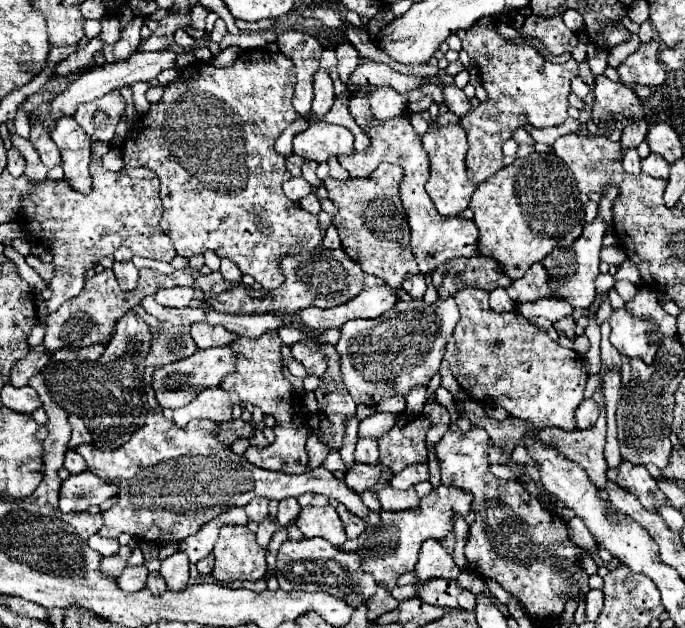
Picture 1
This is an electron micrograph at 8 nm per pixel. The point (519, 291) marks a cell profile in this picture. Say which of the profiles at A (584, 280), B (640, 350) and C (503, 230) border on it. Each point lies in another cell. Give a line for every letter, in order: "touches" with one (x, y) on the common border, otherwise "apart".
A: touches (550, 281)
B: apart
C: touches (527, 270)

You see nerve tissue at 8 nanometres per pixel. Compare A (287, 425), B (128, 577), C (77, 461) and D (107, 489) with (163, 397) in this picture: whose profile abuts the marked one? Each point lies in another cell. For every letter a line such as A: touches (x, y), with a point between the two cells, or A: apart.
A: touches (234, 364)
B: apart
C: apart
D: apart

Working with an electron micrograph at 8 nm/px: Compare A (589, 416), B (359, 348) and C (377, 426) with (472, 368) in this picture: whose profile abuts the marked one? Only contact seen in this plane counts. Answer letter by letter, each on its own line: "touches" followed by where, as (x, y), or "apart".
A: touches (575, 412)
B: touches (455, 325)
C: apart

